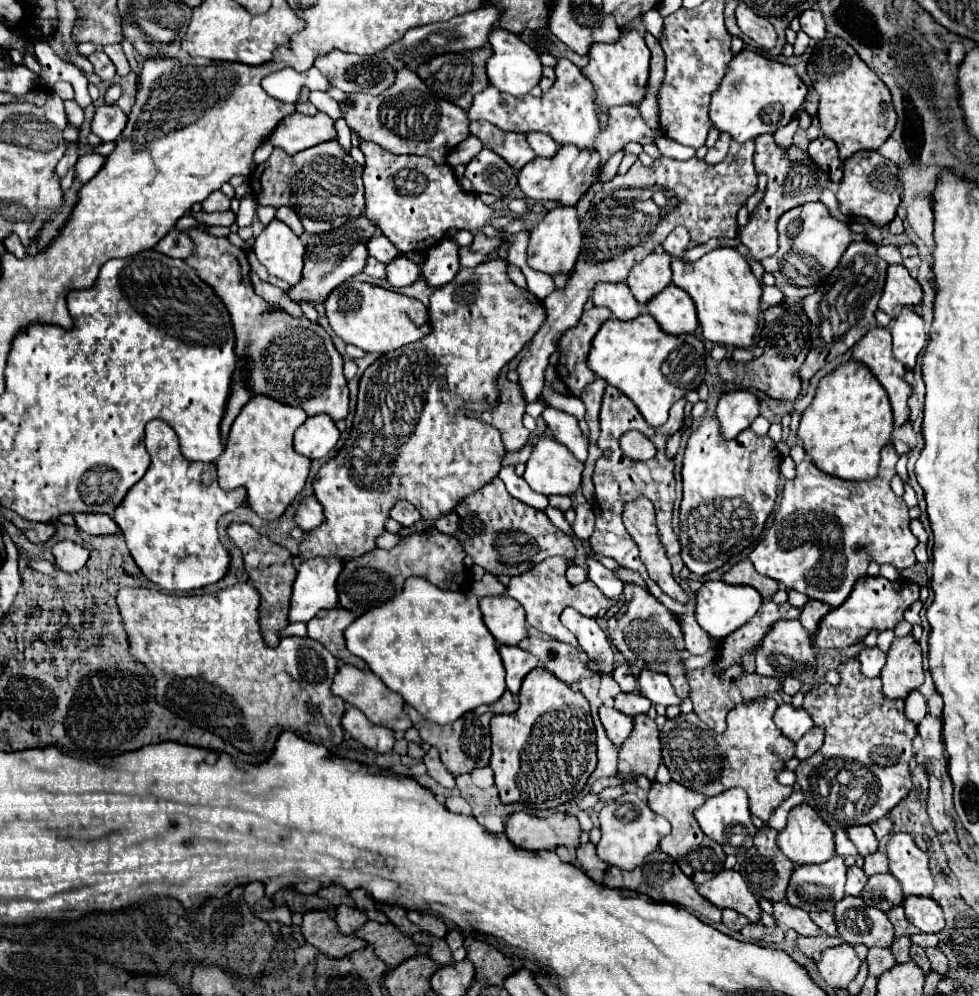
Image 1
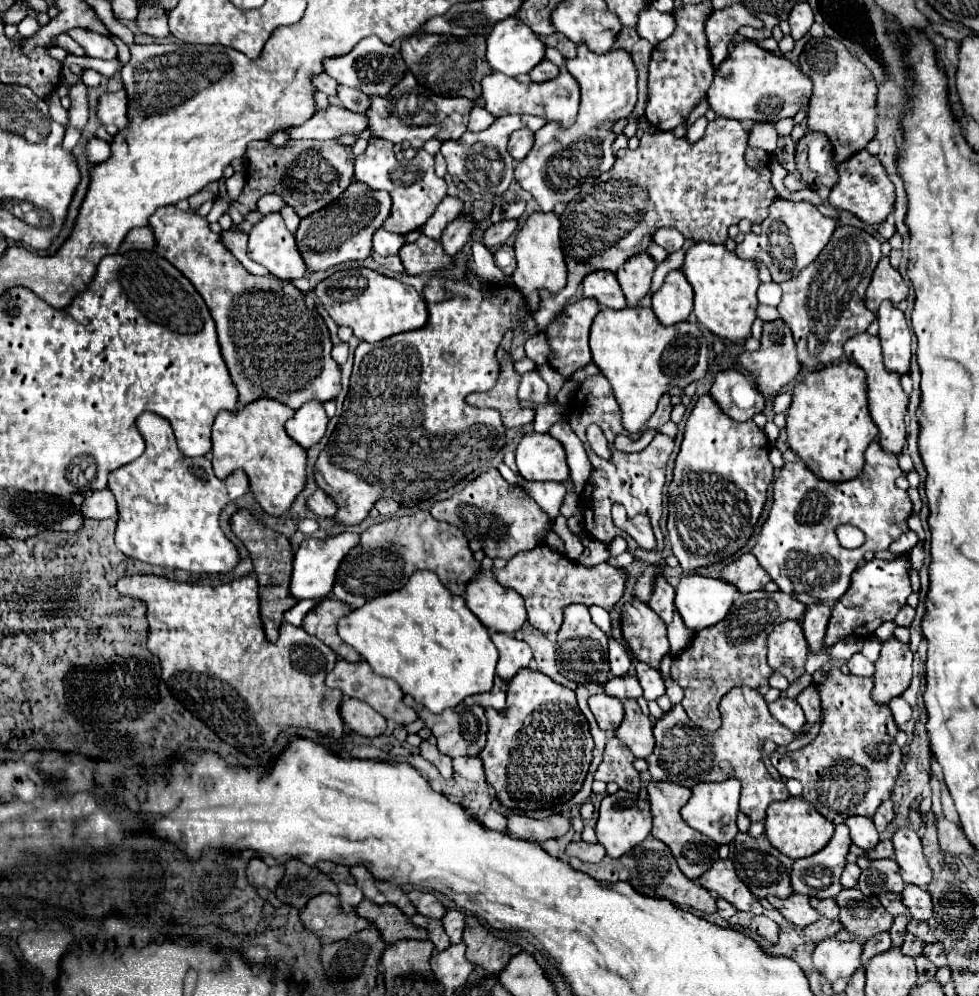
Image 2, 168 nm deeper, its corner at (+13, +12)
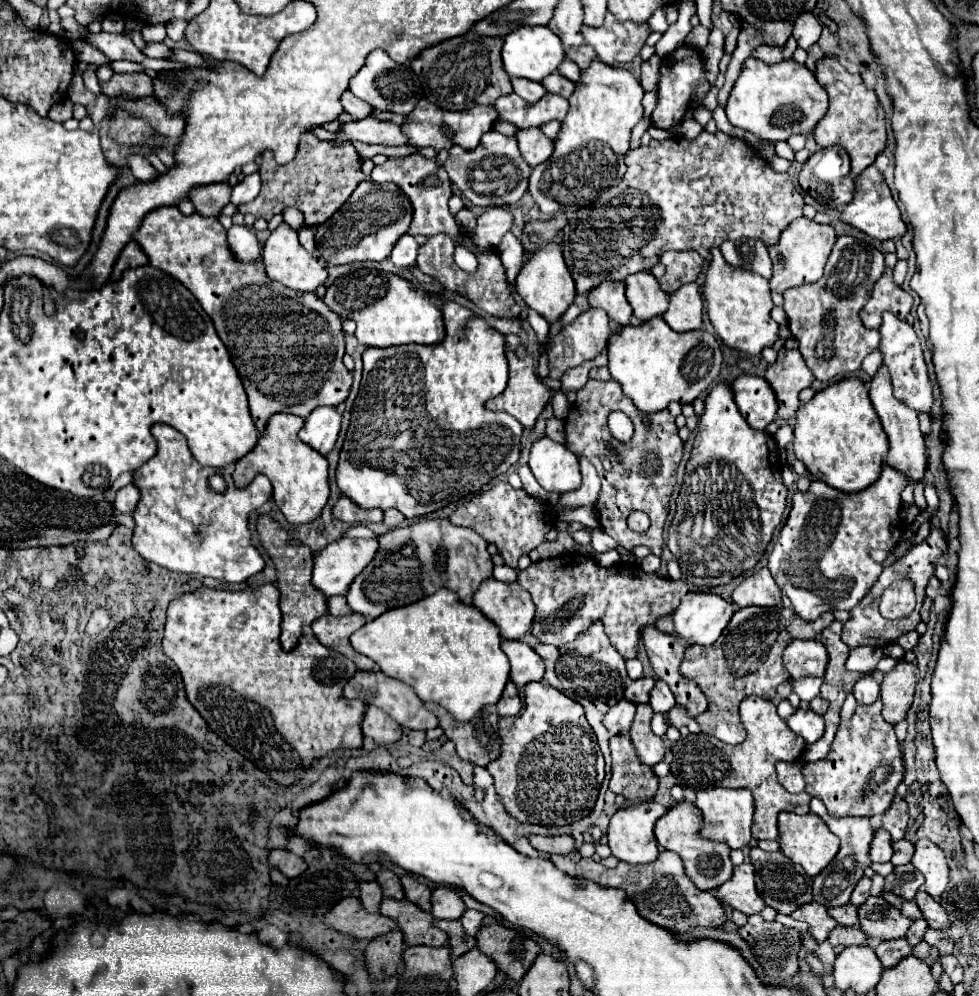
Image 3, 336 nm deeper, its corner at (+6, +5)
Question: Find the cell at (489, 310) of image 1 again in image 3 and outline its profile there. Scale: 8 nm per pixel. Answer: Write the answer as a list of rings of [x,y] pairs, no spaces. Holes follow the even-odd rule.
[[[444,302],[442,312],[444,312],[444,324],[446,324],[446,338],[444,338],[444,342],[440,342],[436,346],[404,344],[404,346],[392,346],[386,350],[384,348],[366,348],[364,350],[362,386],[360,386],[360,392],[358,392],[354,406],[352,406],[352,420],[350,420],[350,428],[346,432],[346,442],[344,442],[344,448],[340,452],[340,462],[338,462],[338,470],[336,470],[336,482],[342,490],[342,494],[346,494],[350,500],[360,504],[362,508],[380,508],[380,510],[396,508],[408,518],[424,516],[424,514],[430,514],[430,512],[436,512],[436,510],[448,506],[450,502],[458,502],[470,494],[480,492],[490,480],[494,480],[500,474],[506,474],[508,468],[512,468],[520,458],[520,436],[522,436],[524,428],[510,414],[490,412],[484,406],[486,400],[500,394],[508,382],[508,364],[506,364],[506,356],[504,356],[504,336],[500,332],[496,332],[494,328],[490,328],[484,318],[474,316],[468,308],[458,306],[456,302]],[[436,426],[446,430],[450,434],[450,438],[436,438]]]

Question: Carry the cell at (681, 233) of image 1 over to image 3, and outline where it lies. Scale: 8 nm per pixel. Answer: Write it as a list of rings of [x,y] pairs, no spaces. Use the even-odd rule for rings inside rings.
[[[664,252],[660,262],[666,266],[666,272],[658,282],[666,294],[676,292],[688,282],[696,282],[704,268],[704,260],[696,252]]]

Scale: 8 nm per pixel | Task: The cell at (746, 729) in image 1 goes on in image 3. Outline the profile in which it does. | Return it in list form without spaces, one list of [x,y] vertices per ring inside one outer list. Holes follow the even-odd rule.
[[[748,696],[740,704],[740,718],[748,732],[746,740],[738,746],[724,744],[706,734],[690,734],[672,746],[672,774],[680,786],[702,788],[748,788],[756,800],[756,816],[752,824],[752,836],[756,840],[778,840],[778,814],[782,810],[794,814],[810,812],[810,794],[790,794],[776,778],[778,760],[800,760],[806,750],[806,742],[792,734],[788,724],[776,714],[776,706],[760,696]]]

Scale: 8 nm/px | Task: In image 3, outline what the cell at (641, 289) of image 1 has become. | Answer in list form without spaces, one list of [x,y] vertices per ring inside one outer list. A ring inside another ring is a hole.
[[[638,272],[626,280],[626,298],[634,308],[634,316],[642,322],[662,316],[668,308],[668,294],[660,290],[658,280],[650,272]]]

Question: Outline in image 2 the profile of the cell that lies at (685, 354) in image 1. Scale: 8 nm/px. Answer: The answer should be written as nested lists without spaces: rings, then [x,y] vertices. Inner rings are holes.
[[[625,307],[621,311],[615,309],[601,309],[591,325],[589,335],[589,347],[593,355],[593,363],[599,367],[599,371],[609,379],[615,399],[623,411],[623,427],[629,433],[639,433],[649,417],[657,409],[657,401],[663,393],[667,393],[671,387],[687,387],[693,381],[699,381],[707,371],[707,341],[701,333],[701,329],[689,321],[677,323],[671,327],[663,327],[651,307]]]

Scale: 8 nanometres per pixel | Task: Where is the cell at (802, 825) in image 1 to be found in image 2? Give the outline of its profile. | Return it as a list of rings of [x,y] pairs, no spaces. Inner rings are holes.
[[[789,797],[785,801],[775,801],[767,809],[765,835],[775,849],[779,849],[783,855],[789,855],[791,859],[801,859],[823,849],[829,843],[833,831],[835,831],[833,825],[825,817],[821,817],[817,809],[811,809],[811,805],[803,797]]]

